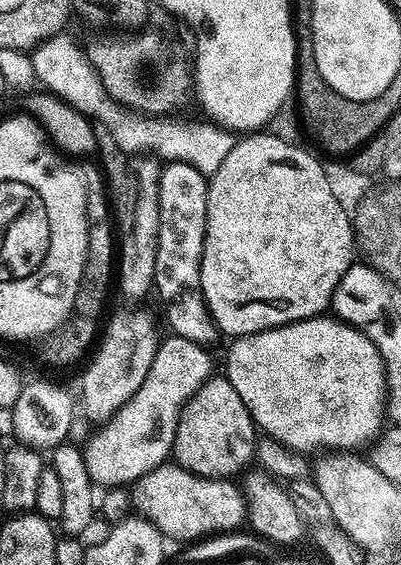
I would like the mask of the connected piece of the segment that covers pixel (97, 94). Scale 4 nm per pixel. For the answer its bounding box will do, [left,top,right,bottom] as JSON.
[32,32,235,176]

